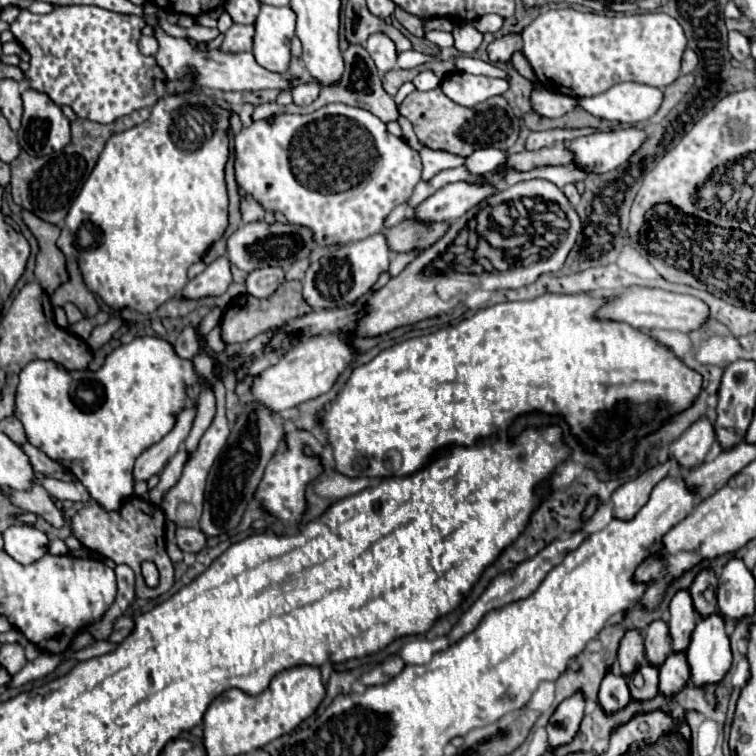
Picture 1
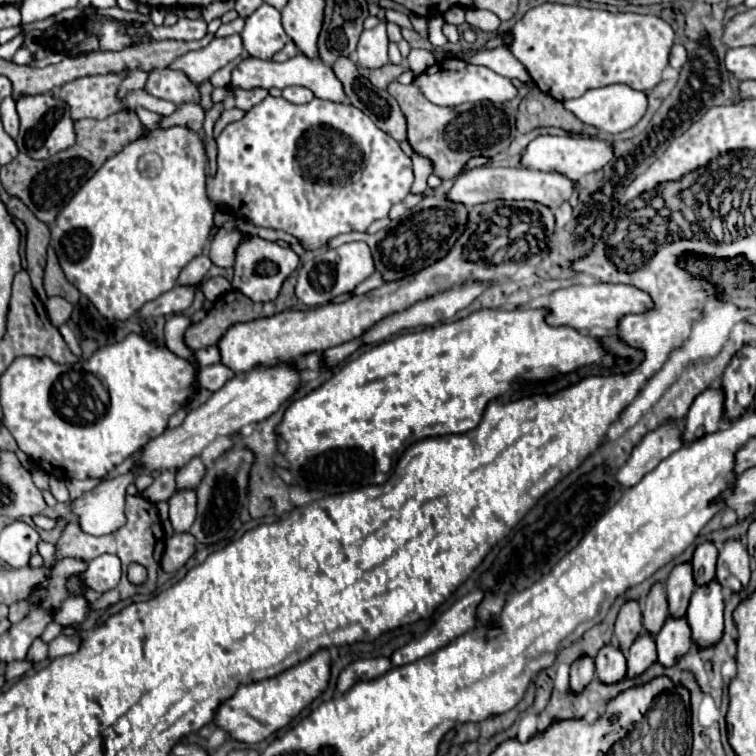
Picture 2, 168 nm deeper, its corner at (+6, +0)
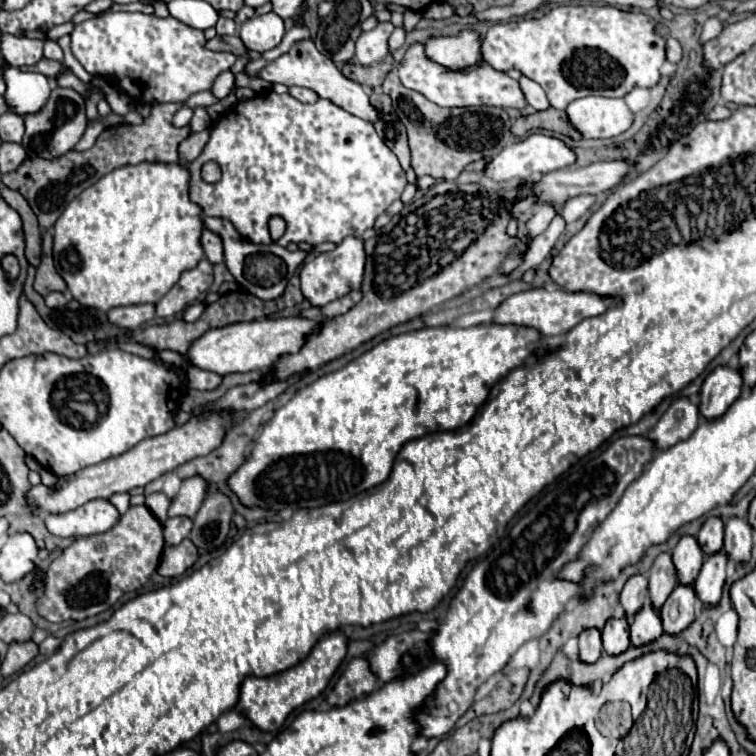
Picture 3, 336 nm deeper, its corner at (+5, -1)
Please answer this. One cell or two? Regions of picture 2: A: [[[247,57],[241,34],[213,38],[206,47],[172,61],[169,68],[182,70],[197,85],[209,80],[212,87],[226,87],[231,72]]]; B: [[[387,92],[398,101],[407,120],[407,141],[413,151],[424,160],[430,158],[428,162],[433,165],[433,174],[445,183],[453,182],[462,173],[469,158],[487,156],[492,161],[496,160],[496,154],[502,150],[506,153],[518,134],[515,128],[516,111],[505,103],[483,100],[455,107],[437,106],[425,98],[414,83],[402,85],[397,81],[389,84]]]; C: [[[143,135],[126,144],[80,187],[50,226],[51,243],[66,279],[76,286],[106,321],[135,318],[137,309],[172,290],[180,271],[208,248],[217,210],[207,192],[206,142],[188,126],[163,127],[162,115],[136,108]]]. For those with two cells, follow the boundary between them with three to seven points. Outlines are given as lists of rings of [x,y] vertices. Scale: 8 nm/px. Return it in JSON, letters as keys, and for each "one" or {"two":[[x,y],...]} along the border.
{"A":{"two":[[244,53],[217,70],[210,79]]},"B":"one","C":"one"}

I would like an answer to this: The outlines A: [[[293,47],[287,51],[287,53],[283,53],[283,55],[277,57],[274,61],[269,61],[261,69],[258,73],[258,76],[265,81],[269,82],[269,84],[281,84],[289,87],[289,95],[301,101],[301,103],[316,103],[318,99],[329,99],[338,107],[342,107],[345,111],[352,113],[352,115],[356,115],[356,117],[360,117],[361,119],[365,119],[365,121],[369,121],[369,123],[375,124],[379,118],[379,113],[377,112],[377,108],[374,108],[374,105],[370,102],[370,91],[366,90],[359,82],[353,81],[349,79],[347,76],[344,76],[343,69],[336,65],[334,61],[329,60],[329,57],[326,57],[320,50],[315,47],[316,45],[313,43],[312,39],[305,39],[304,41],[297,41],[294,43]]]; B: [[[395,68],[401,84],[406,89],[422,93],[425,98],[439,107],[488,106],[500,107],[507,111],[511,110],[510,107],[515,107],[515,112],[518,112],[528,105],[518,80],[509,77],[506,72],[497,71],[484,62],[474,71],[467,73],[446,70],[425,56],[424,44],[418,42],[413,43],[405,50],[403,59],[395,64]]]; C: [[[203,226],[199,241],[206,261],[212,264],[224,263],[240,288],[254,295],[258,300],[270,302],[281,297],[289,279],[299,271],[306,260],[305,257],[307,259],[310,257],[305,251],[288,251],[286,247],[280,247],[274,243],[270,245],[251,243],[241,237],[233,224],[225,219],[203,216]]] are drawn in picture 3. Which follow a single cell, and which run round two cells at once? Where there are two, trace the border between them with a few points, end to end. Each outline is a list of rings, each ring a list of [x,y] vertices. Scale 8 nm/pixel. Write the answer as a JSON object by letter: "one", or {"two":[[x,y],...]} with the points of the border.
{"A":{"two":[[289,87],[297,85],[311,88],[320,97]]},"B":"one","C":{"two":[[204,228],[208,228],[219,237],[222,243],[224,262]]}}

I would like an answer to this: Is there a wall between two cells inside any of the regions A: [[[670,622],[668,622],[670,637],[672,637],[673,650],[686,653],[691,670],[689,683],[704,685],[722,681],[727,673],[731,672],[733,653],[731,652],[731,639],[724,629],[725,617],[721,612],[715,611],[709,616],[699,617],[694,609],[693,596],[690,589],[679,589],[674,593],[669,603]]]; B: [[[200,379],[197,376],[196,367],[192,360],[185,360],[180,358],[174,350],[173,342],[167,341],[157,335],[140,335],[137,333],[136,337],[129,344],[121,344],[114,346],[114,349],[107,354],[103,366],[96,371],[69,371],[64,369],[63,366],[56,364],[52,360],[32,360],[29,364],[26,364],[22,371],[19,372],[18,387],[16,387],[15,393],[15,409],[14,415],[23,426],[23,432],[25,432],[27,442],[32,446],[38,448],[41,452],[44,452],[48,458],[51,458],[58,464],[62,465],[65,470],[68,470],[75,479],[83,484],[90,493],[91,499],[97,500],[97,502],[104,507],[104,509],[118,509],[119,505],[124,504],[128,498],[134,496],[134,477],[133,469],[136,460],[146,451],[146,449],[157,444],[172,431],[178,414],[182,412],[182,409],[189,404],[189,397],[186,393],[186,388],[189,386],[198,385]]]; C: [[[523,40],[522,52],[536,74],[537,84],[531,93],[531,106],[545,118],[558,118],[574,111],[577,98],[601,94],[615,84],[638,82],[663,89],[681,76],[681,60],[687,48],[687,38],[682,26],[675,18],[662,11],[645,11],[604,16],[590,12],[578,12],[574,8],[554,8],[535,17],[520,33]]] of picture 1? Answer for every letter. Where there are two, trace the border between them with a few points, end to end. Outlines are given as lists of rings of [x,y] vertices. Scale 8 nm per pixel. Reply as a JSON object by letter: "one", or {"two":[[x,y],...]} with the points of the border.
{"A":{"two":[[699,617],[690,633],[689,643],[685,651]]},"B":"one","C":{"two":[[537,85],[565,95],[571,95],[576,99]]}}

